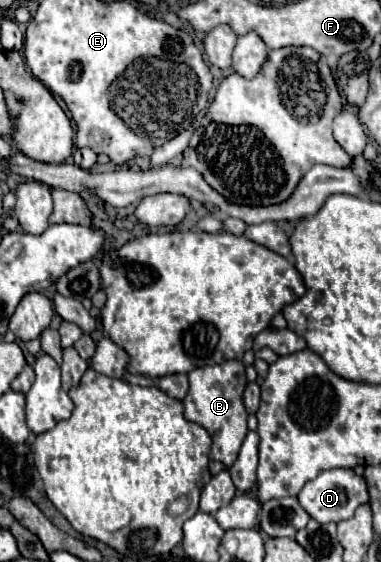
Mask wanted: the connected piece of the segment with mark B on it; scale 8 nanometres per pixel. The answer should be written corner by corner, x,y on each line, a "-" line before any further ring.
224,361
218,365
198,367
188,373
190,389
184,397
184,415
188,421
202,425
212,437
210,459
224,463
228,469
238,459
238,449
242,447
242,437
248,433
248,411
244,407
242,395
248,385
246,367
242,361

